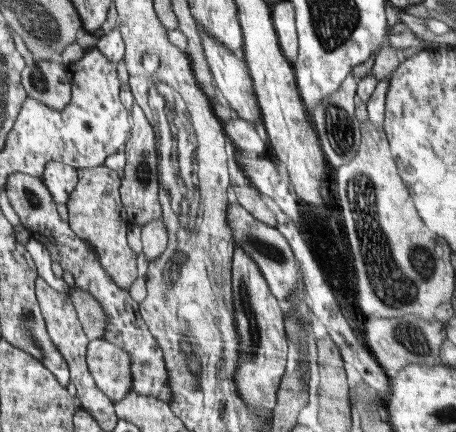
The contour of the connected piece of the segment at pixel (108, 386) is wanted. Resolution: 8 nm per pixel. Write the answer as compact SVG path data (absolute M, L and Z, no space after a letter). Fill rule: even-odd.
M99 338L89 341L86 359L97 386L113 401L124 399L134 382L126 350Z

